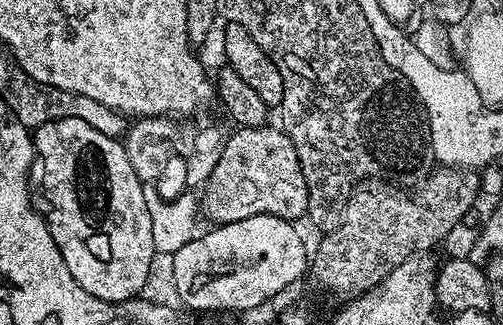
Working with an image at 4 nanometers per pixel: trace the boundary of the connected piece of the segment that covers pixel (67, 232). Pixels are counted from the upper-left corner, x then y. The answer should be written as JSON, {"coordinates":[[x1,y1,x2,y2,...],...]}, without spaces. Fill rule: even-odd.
{"coordinates":[[58,118,52,122,46,122,40,126,34,127,33,141,35,143,35,152,37,155,38,165,43,165,43,194,47,197,47,206,51,211,46,211,47,227,53,236,53,240,57,244,57,248,61,252,61,260,65,260,65,268,69,268,69,272,73,276,73,280,77,280,77,284,81,284,81,288,85,288,85,292,89,292,93,296,99,297,103,301,114,304,124,304,131,299,138,299,148,279,149,264,152,263,155,254,152,221,149,218,147,200,147,190,145,183,137,176,137,172,133,172,133,164,131,163,131,154,122,145,124,144,118,138,110,138,105,136,105,132,97,132,97,128,89,128,89,124,85,124,85,120,80,118]]}

